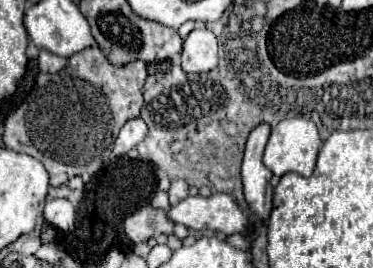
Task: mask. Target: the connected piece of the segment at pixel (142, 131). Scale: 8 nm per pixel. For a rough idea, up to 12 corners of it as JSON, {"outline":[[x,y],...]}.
{"outline":[[142,117],[126,121],[114,153],[124,155],[148,135]]}

